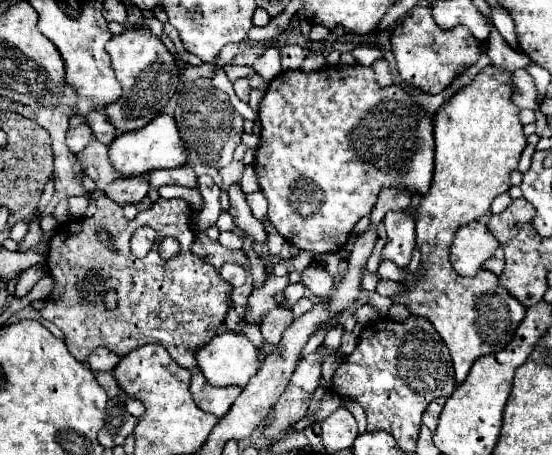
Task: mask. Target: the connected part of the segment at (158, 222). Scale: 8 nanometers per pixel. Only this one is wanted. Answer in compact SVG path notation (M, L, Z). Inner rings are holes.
M105 196L99 198L95 216L81 220L81 232L71 232L69 226L61 226L55 232L55 236L49 240L49 252L47 252L47 268L55 286L51 294L43 300L45 306L39 310L39 314L51 320L55 326L59 326L59 330L65 334L69 352L77 360L85 362L87 356L97 346L105 346L107 350L123 358L131 350L137 350L151 342L159 342L179 366L187 370L197 370L197 350L201 350L207 342L211 342L211 338L217 334L217 328L223 324L225 314L229 310L231 286L219 276L213 264L191 252L191 244L195 242L191 218L193 210L185 200L159 198L149 210L143 210L133 220L127 220L121 208ZM141 226L155 228L157 242L153 244L151 252L145 258L135 258L133 252L129 250L129 240L135 228ZM97 228L103 228L109 234L109 240L103 240ZM167 236L173 236L181 244L181 250L171 258L161 258L159 244ZM111 290L115 290L119 298L115 308L107 308L103 302L105 294Z

